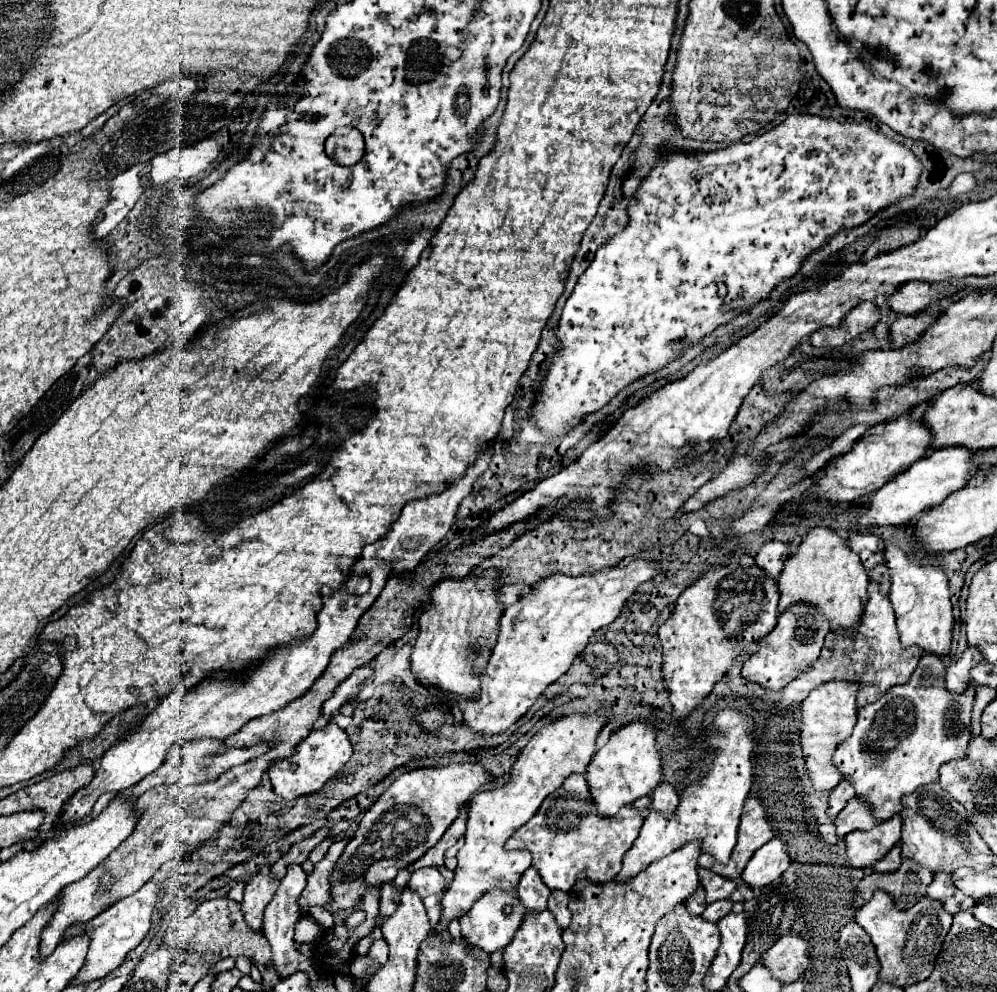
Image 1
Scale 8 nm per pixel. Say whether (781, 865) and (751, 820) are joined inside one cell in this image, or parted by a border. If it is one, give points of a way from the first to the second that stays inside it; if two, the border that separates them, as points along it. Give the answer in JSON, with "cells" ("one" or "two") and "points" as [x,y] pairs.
{"cells":"two","points":[[747,864],[749,858],[752,858],[752,855],[761,846],[765,845],[765,842],[770,841],[776,835]]}

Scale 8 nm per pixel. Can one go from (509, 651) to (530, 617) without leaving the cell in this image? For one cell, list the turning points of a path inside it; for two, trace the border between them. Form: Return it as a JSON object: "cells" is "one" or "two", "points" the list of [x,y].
{"cells":"one","points":[[509,650],[527,626]]}

